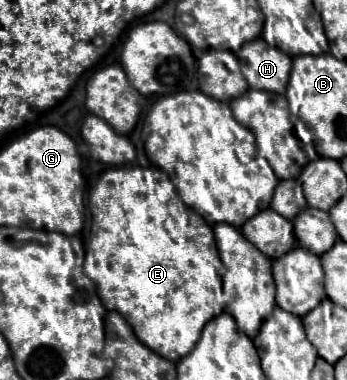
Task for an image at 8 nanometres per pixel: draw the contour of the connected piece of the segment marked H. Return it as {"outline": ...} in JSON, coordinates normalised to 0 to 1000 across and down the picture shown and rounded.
{"outline":[[[738,100],[703,116],[680,147],[720,232],[795,247],[824,242],[830,200],[841,184],[841,153],[824,137],[772,121],[755,100]]]}

